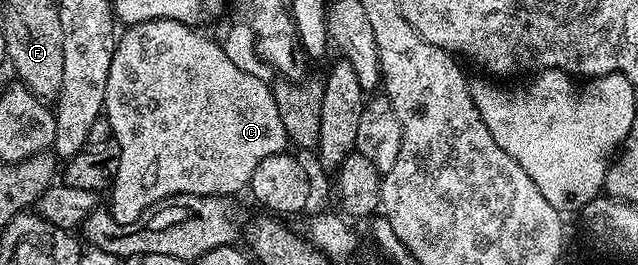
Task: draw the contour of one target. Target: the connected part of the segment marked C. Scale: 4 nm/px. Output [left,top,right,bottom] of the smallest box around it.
[104,19,288,224]

